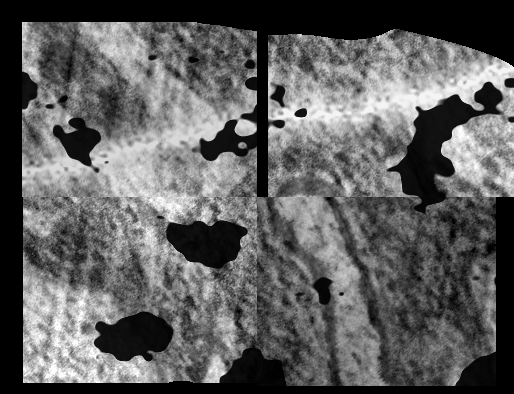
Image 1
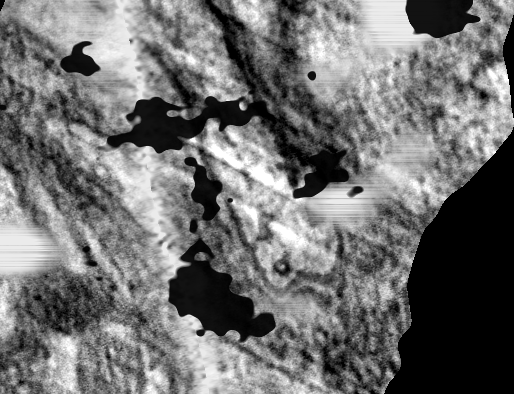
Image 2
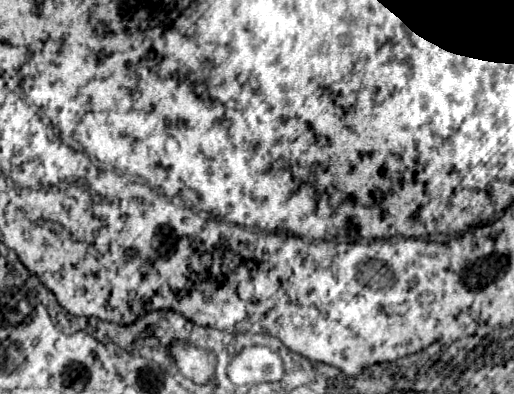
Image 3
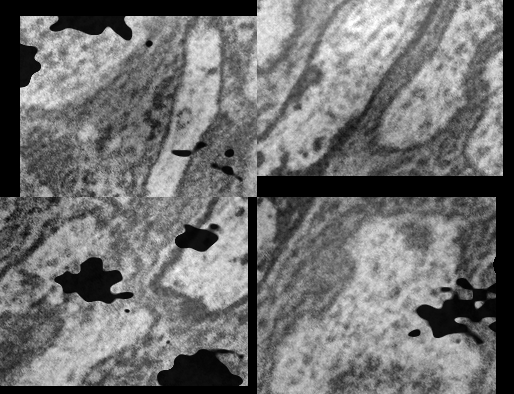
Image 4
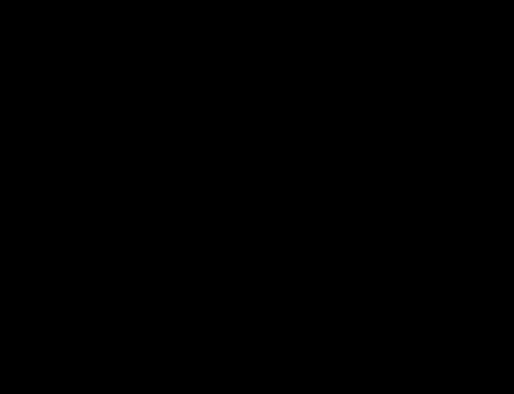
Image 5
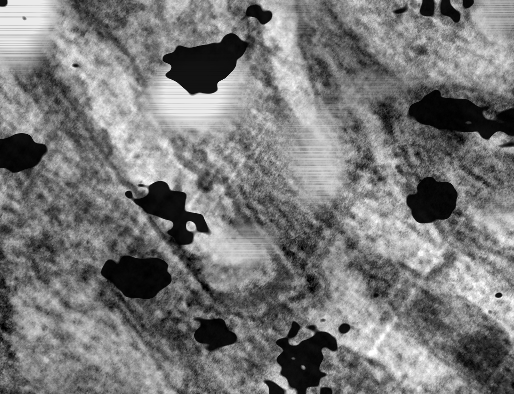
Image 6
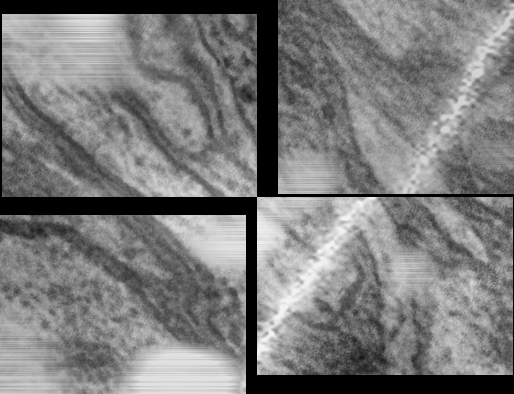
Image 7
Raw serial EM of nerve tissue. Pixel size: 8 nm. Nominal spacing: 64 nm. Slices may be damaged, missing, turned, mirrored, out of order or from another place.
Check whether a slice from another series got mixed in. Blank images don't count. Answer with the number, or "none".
3

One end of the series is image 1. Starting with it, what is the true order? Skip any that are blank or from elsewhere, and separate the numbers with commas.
1, 6, 4, 2, 7

